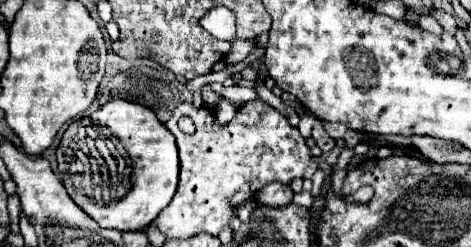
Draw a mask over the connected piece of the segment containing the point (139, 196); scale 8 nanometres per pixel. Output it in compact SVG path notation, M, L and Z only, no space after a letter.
M113 99L99 111L95 112L95 121L98 125L107 127L117 139L123 139L123 147L131 157L131 181L133 187L127 195L119 199L111 199L109 203L95 203L83 193L75 193L75 185L71 185L71 173L69 173L69 159L73 155L65 151L65 135L61 139L61 145L57 149L57 163L59 173L63 175L63 185L67 187L69 197L101 227L111 227L117 231L141 231L147 229L147 225L163 211L163 207L169 205L169 201L175 195L177 189L177 177L179 177L179 157L177 157L177 145L171 131L157 119L157 115L137 103Z

